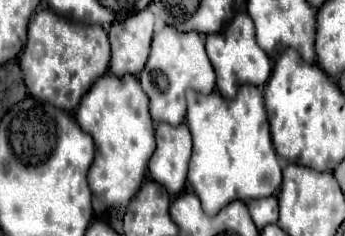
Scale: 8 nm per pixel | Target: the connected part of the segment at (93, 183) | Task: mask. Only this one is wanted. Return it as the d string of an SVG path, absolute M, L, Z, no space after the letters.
M105 73L105 77L95 81L89 93L85 93L75 117L81 129L95 141L95 161L87 173L94 213L101 215L113 207L126 207L145 181L147 163L155 145L149 99L141 83L133 75L113 77L113 73Z

